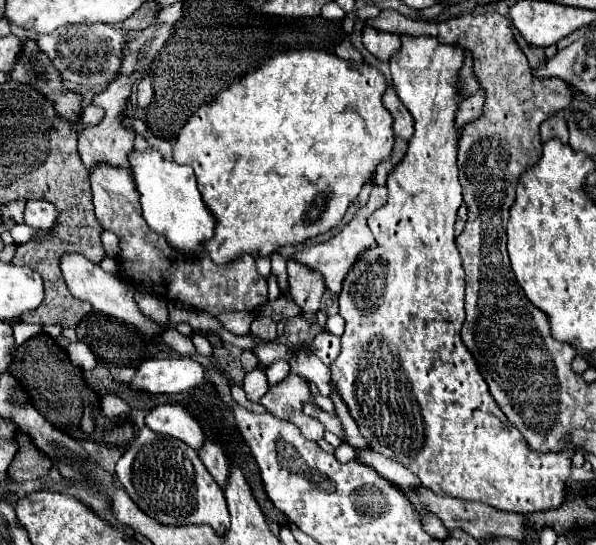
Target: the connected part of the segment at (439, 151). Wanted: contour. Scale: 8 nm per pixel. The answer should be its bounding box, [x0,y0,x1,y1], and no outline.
[330,37,572,515]

